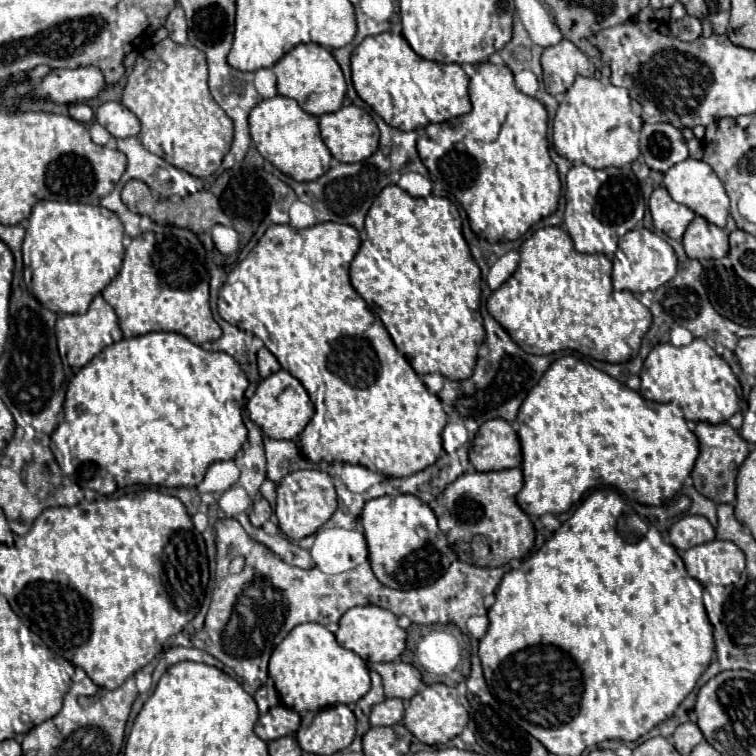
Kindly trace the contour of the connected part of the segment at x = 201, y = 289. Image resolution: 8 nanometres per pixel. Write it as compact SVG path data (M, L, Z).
M179 230L179 238L157 232L145 232L133 238L125 250L119 274L101 292L101 296L117 312L125 338L169 330L187 336L193 344L203 344L221 336L221 328L213 320L209 308L205 248L189 230Z

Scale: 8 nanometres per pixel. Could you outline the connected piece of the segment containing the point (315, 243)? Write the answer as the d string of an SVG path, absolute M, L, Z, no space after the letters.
M323 222L323 224L315 224L303 230L295 230L293 226L269 226L267 232L261 236L261 240L257 242L257 246L247 254L247 258L243 262L239 262L231 274L227 276L221 292L219 292L219 316L241 328L247 332L253 332L257 338L261 338L267 346L267 350L277 358L281 368L297 378L307 390L311 401L313 402L315 413L313 418L309 420L309 424L305 426L305 430L300 434L301 452L305 458L309 458L311 462L347 462L347 464L361 464L367 466L369 470L375 470L377 474L385 474L385 476L409 476L415 474L427 466L431 466L439 454L441 454L441 430L447 424L447 414L443 412L441 400L431 394L425 384L421 382L419 374L413 372L411 364L405 360L405 356L401 356L401 352L397 352L389 332L385 330L385 326L381 324L381 320L367 308L365 300L355 292L355 288L349 282L349 262L353 260L353 256L357 254L361 244L359 232L349 226L349 224L335 224L335 222Z

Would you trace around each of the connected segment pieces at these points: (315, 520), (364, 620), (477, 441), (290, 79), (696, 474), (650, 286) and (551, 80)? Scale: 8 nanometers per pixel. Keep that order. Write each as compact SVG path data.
M297 470L285 476L277 486L277 506L275 514L279 518L279 528L291 540L301 540L309 534L315 534L337 510L337 494L333 478L327 472L319 470Z
M353 606L349 608L341 620L339 620L339 630L335 632L337 642L359 654L365 662L391 662L395 658L401 656L401 652L405 650L405 630L397 626L397 616L385 608L379 606Z
M501 418L487 420L481 424L472 442L469 460L479 472L521 466L521 446L517 432Z
M299 44L291 52L287 52L275 66L273 72L277 76L277 90L281 96L293 98L301 104L301 108L313 116L321 116L327 112L337 112L341 108L347 84L343 72L335 58L327 48L319 44Z
M697 422L695 424L695 436L699 440L699 456L695 460L691 480L693 486L699 494L703 494L709 500L715 500L717 504L733 504L735 502L735 478L737 470L743 464L743 460L749 454L747 442L739 436L737 430L733 430L727 422L723 424L707 424L707 422Z
M641 228L621 236L618 248L612 259L612 284L615 290L629 290L633 294L641 294L647 290L657 290L665 282L669 282L677 272L677 256L673 248L659 238L655 232Z
M569 40L545 48L541 64L545 90L553 96L567 92L577 74L593 76L595 72L595 66L587 60L587 56Z

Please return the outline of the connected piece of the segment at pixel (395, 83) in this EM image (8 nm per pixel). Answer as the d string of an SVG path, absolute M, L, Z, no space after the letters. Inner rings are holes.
M383 32L365 38L351 56L351 70L353 70L353 86L357 94L393 128L417 130L417 128L425 128L431 122L445 122L455 116L471 112L471 102L467 94L469 78L463 72L463 68L459 64L439 64L417 56L401 34Z

